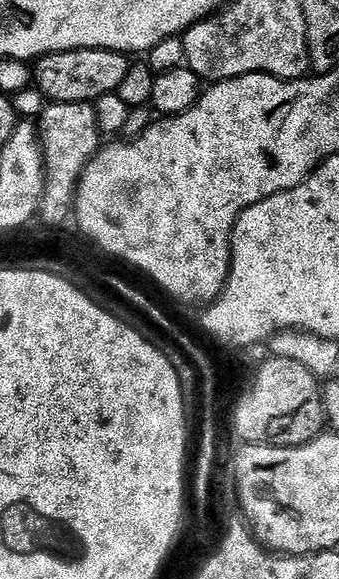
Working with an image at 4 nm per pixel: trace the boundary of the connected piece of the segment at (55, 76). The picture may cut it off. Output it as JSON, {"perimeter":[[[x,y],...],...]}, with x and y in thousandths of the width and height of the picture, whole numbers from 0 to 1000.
{"perimeter":[[[230,85],[227,88],[192,88],[189,92],[145,92],[115,100],[97,112],[97,147],[118,154],[150,178],[201,181],[204,178],[283,178],[304,166],[348,162],[357,136],[386,121],[389,107],[378,93],[339,92],[327,85]]]}

